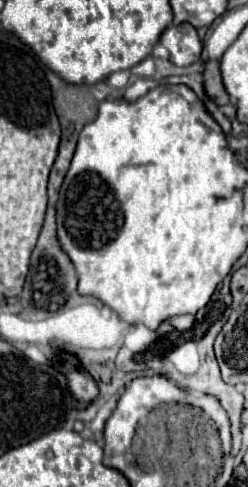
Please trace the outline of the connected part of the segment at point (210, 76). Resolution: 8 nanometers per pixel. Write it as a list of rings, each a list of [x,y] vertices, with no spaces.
[[[207,60],[205,62],[205,70],[203,70],[203,86],[207,96],[217,104],[229,104],[229,94],[223,88],[223,80],[221,80],[221,72],[219,72],[219,62],[217,60]]]

